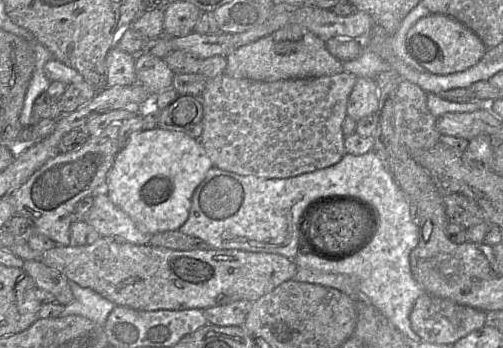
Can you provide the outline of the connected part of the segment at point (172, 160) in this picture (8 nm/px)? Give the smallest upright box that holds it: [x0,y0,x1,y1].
[103,128,213,233]

